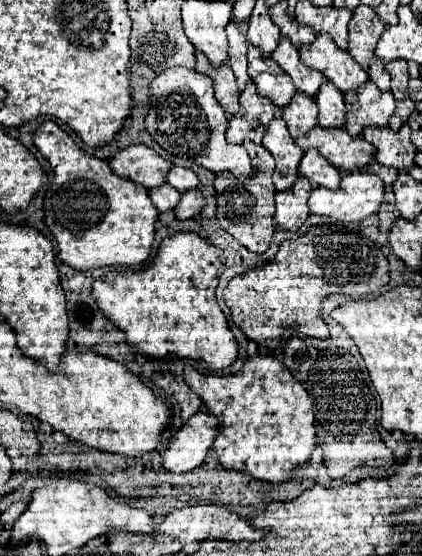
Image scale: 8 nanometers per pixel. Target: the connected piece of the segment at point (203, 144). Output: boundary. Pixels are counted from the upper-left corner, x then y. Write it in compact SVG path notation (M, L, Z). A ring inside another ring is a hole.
M170 68L154 78L150 88L150 114L146 116L146 130L154 140L166 152L186 156L210 172L230 172L234 176L250 178L252 166L246 148L240 144L228 144L226 128L226 114L216 102L212 80L206 74L188 68Z

